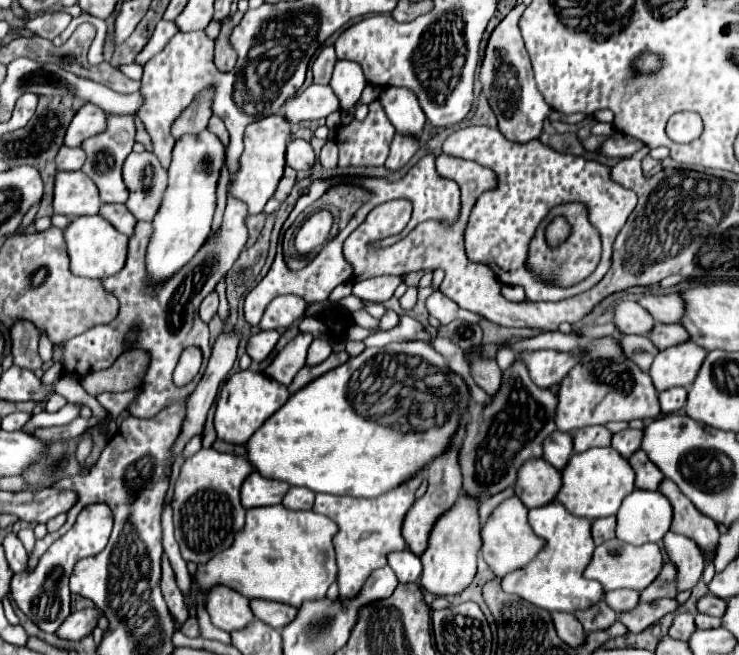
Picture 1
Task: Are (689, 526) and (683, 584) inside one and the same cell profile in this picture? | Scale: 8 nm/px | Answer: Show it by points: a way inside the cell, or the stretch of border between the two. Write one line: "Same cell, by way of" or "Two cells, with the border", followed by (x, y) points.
Two cells, with the border (671, 530), (673, 533), (692, 539), (692, 542), (697, 543), (699, 546), (700, 552), (708, 557)

